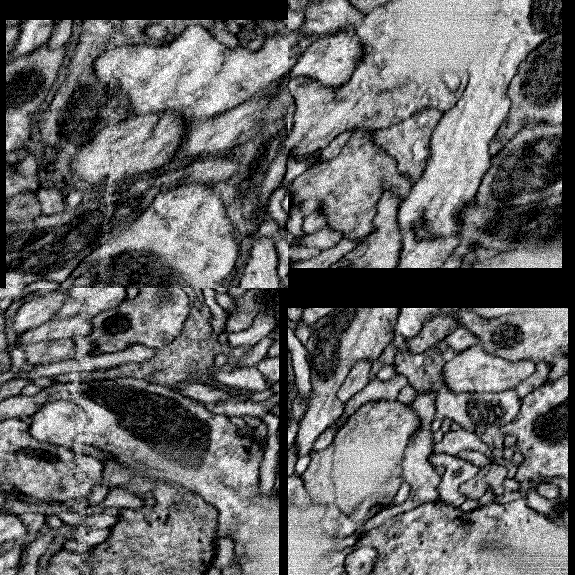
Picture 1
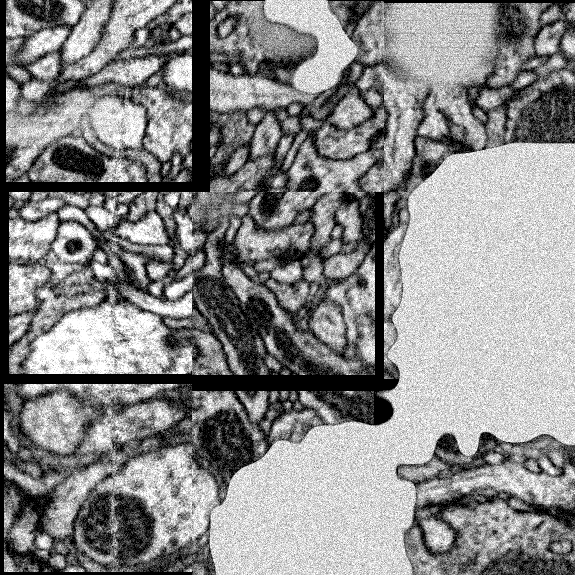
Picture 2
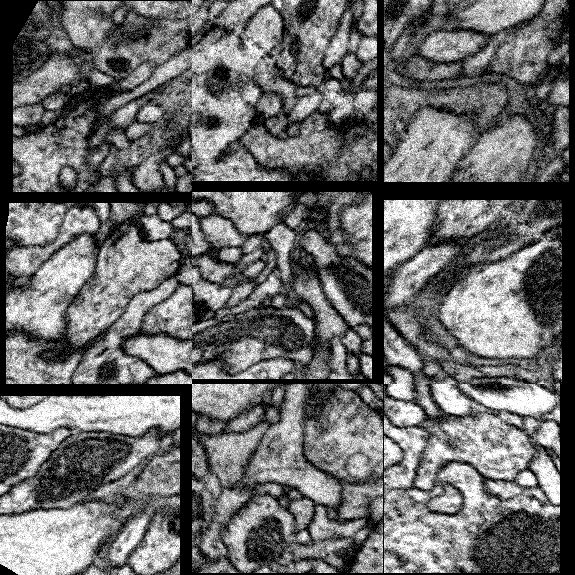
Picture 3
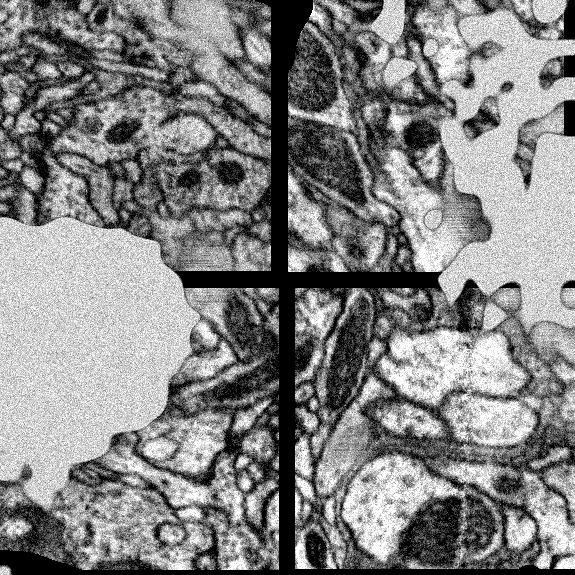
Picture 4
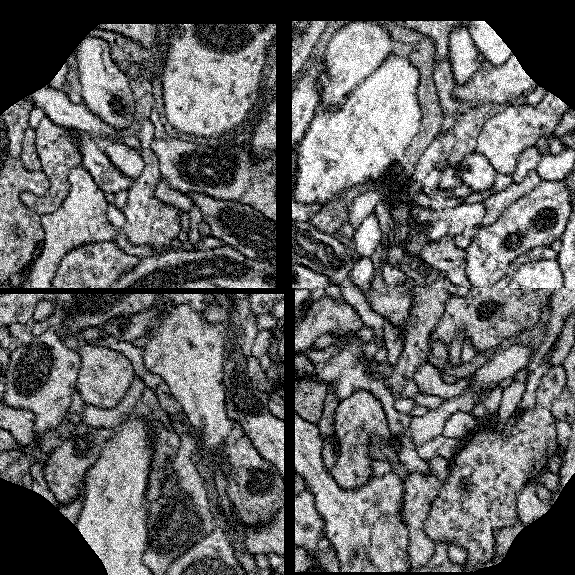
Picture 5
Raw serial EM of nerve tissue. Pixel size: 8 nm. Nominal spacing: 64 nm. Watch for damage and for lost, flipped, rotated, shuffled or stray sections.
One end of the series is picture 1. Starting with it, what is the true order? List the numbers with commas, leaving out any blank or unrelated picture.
1, 3, 4, 5, 2

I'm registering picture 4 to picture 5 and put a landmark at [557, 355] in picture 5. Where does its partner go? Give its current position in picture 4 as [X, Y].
[136, 58]

